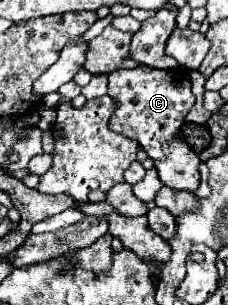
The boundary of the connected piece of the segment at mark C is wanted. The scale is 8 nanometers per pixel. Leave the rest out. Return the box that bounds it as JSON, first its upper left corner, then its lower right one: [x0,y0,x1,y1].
[109,66,199,190]

